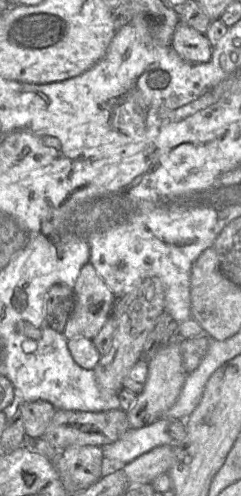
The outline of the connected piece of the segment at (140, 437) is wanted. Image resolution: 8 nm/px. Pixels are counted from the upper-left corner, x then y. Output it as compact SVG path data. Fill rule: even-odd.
M163 416L148 426L129 428L120 439L104 446L103 476L111 474L155 447L175 446L176 442L168 433L168 425L169 420Z

